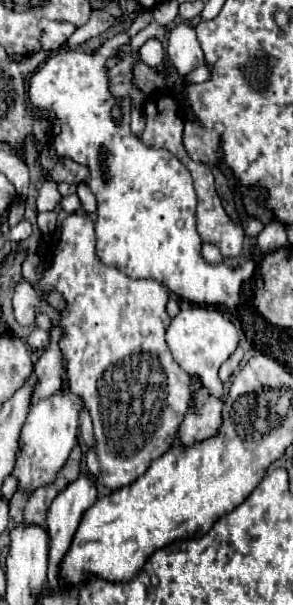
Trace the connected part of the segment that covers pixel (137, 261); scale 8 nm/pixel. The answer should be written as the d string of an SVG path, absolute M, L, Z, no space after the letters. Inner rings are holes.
M42 18L40 30L42 30L42 38L40 38L42 48L52 52L52 58L32 72L28 80L28 98L34 110L44 110L52 114L50 134L52 134L52 146L56 154L76 160L78 164L84 164L90 170L90 176L92 176L90 188L96 196L98 205L96 210L96 256L98 260L110 268L124 272L130 278L156 280L164 284L170 292L174 292L178 298L194 302L194 304L228 306L228 308L236 306L240 302L242 284L254 276L256 260L246 260L240 266L230 266L226 262L212 266L204 262L200 254L202 242L196 232L196 216L194 216L196 192L194 192L192 176L188 168L168 150L154 150L142 144L142 140L134 136L130 130L130 110L132 110L130 98L118 98L110 92L110 76L108 76L110 70L106 66L106 60L114 58L120 52L120 46L130 44L128 32L116 34L114 38L106 40L94 52L84 52L84 50L58 50L58 48L64 48L66 40L76 32L74 24ZM114 106L118 106L122 112L120 122L112 118Z

